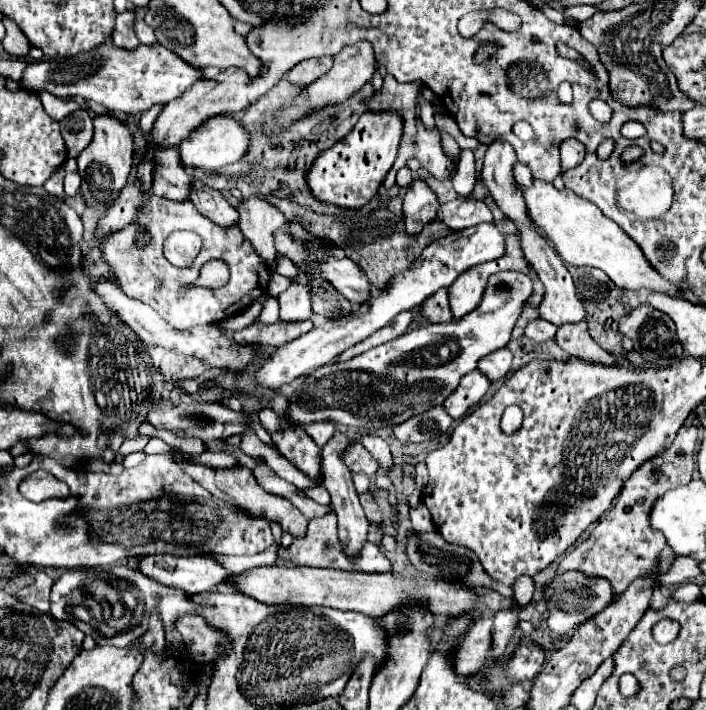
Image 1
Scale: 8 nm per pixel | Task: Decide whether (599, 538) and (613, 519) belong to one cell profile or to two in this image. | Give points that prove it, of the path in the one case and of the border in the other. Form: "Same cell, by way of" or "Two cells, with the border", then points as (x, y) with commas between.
Same cell, by way of (612, 533)

